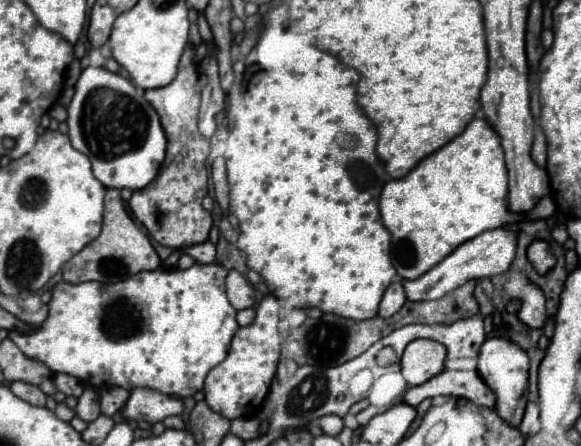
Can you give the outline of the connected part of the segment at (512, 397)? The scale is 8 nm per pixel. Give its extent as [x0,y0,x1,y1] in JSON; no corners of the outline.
[477,337,529,427]

